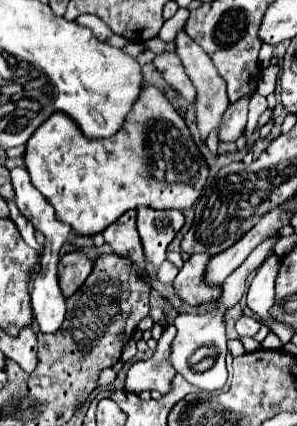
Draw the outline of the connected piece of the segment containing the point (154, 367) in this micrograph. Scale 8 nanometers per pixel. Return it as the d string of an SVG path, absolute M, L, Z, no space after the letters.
M167 327L163 337L159 339L157 351L147 361L147 367L145 369L131 369L131 373L127 373L127 383L125 383L127 391L141 393L141 391L155 389L161 395L171 391L171 379L177 375L171 361L169 361L173 339L175 339L175 327Z

